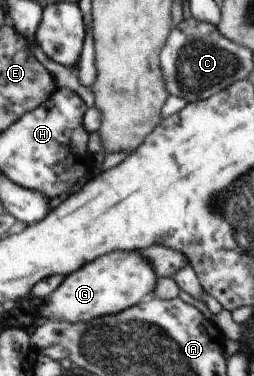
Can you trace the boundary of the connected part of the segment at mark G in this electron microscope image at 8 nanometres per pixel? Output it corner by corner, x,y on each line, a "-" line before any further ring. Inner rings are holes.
114,251
94,263
86,263
82,271
66,275
48,298
44,298
37,309
41,317
52,318
59,322
87,322
91,319
112,315
148,298
156,281
156,272
134,251

